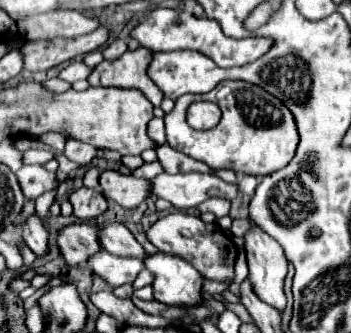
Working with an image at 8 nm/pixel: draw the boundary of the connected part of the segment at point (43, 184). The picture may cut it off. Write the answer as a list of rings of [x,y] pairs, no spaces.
[[[32,164],[32,166],[22,166],[18,170],[18,182],[26,198],[38,198],[40,194],[52,190],[56,186],[56,176],[52,176],[44,166]]]

